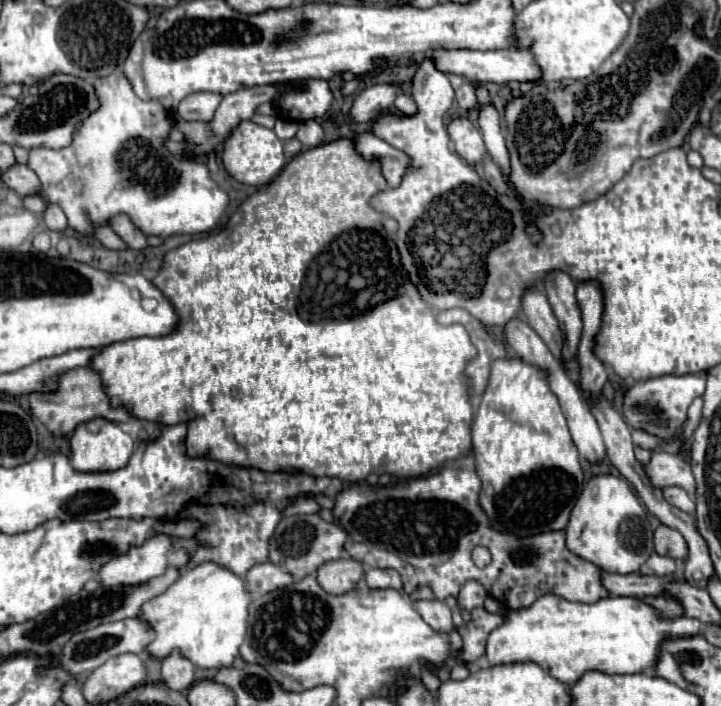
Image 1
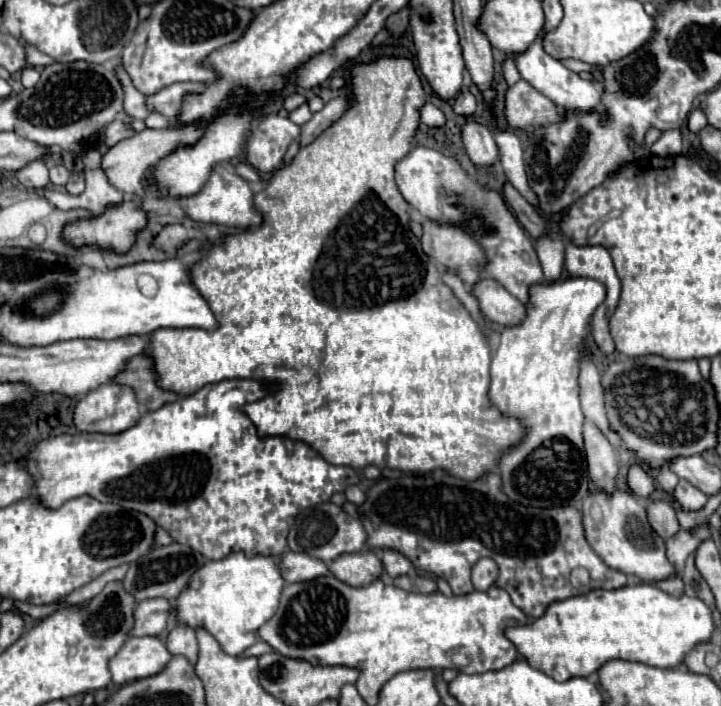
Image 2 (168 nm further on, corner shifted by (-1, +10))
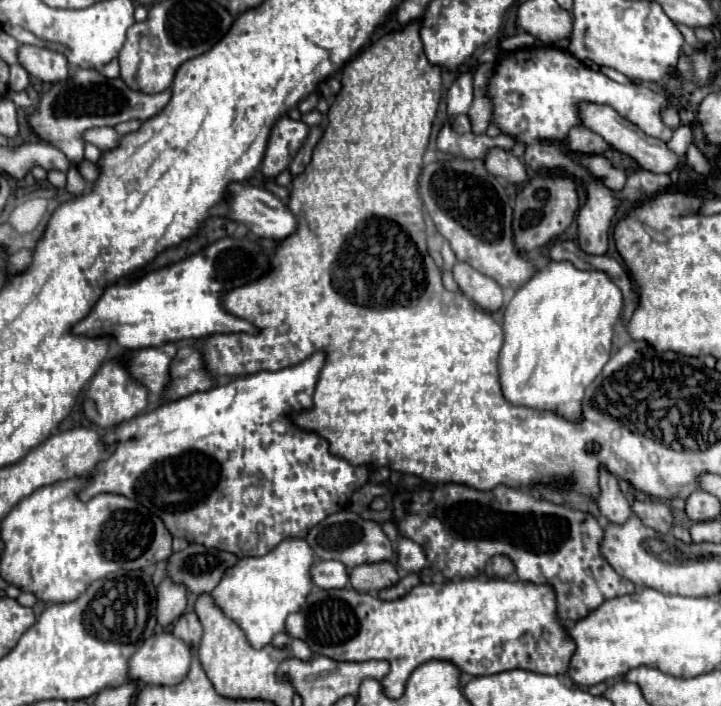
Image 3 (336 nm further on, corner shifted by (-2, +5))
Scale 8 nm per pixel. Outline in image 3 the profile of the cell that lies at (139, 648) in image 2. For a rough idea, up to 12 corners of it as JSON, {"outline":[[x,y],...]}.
{"outline":[[170,631],[130,659],[128,677],[176,685],[196,649]]}

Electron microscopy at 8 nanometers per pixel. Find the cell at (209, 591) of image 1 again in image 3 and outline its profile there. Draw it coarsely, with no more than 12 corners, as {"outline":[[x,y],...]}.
{"outline":[[284,539],[244,557],[212,591],[254,649],[314,587],[312,547]]}

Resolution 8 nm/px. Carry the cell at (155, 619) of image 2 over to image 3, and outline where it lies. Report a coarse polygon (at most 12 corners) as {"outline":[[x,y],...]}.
{"outline":[[162,579],[158,623],[170,625],[184,613],[188,589]]}

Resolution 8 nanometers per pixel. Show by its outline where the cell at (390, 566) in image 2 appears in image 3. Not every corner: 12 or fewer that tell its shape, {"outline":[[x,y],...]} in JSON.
{"outline":[[400,537],[396,563],[408,573],[428,565],[422,545]]}

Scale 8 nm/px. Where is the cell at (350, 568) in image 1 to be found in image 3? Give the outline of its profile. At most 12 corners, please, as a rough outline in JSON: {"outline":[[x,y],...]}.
{"outline":[[392,561],[358,565],[350,585],[364,593],[400,581]]}

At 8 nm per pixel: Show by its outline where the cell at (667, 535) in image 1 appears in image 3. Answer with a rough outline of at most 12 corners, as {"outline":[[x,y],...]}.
{"outline":[[634,501],[646,527],[672,531],[674,517],[662,501]]}

